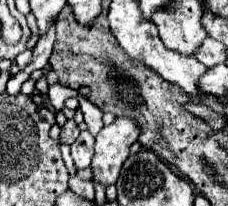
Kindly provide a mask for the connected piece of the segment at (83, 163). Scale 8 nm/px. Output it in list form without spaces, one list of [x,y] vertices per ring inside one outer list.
[[[89,130],[81,132],[79,138],[71,144],[71,156],[73,156],[73,162],[75,162],[77,170],[87,168],[91,164],[93,144],[95,144],[95,138],[93,138],[93,134]]]

